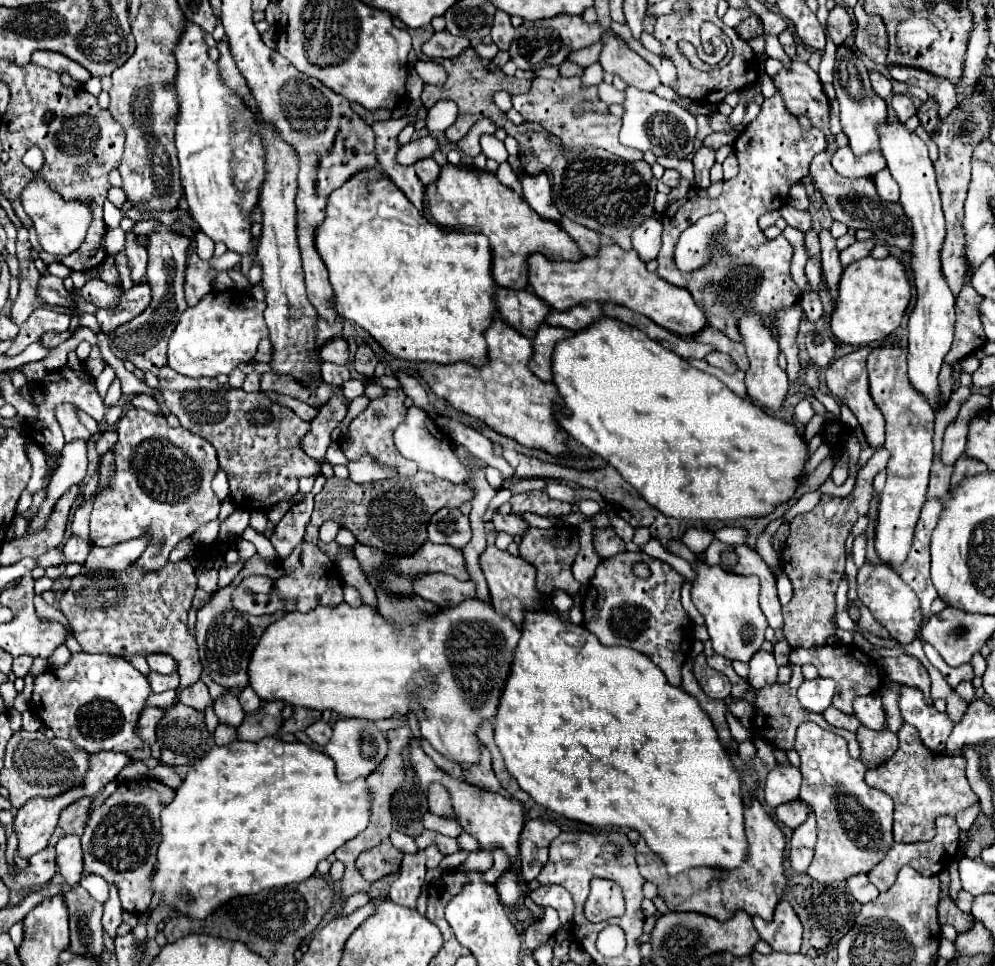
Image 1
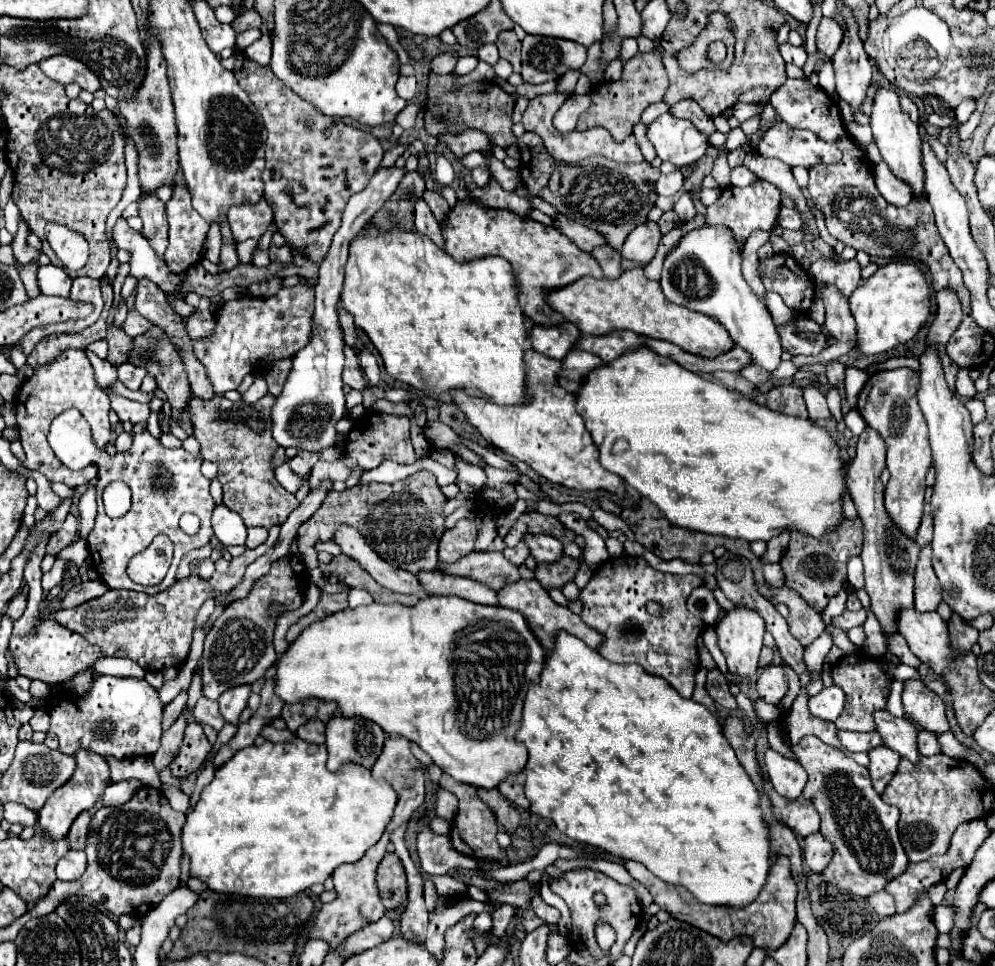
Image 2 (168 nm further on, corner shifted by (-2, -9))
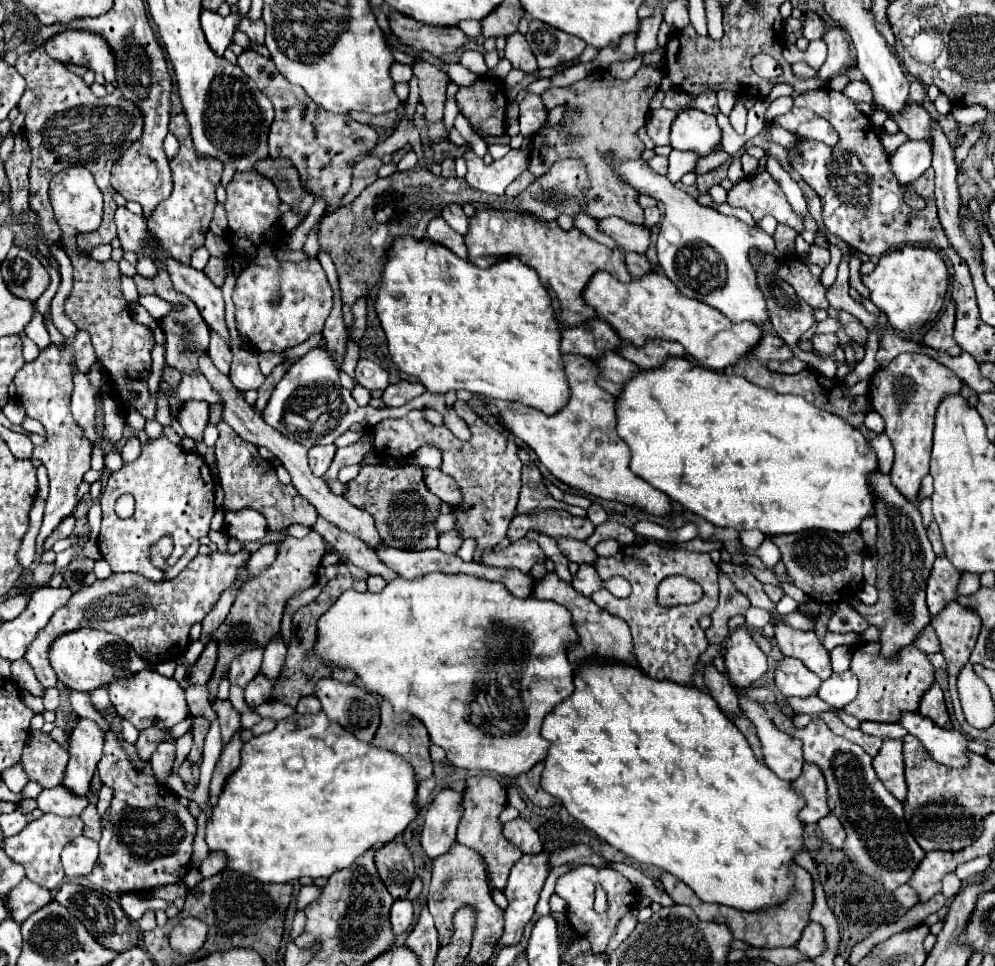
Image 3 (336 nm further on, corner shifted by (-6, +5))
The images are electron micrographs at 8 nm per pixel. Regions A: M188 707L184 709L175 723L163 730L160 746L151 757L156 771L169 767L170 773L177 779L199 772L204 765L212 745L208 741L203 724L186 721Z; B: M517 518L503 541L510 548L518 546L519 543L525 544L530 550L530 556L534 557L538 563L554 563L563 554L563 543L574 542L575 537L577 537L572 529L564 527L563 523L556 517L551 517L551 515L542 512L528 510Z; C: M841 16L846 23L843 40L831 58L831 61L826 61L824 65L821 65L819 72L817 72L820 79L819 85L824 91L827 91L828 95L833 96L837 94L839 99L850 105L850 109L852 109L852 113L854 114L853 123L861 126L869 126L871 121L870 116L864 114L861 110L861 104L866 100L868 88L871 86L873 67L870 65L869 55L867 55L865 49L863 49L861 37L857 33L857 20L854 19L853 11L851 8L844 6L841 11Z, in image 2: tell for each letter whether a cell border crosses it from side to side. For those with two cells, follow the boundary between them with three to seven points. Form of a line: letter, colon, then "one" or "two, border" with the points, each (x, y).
A: two, border (187, 722), (182, 740), (169, 762), (169, 766)
B: two, border (520, 542), (526, 533), (546, 533), (552, 534), (562, 544)
C: two, border (831, 61), (834, 77), (835, 93)

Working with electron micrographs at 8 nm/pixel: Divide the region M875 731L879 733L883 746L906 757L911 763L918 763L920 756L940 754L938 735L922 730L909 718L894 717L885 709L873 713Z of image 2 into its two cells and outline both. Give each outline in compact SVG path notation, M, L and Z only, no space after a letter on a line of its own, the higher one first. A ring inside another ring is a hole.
M885 709L873 713L875 731L879 733L883 746L906 757L911 763L918 763L920 752L917 745L915 722L909 718L894 717Z
M916 725L917 729L917 745L921 756L933 756L940 754L941 747L938 742L938 735L933 731L922 730Z

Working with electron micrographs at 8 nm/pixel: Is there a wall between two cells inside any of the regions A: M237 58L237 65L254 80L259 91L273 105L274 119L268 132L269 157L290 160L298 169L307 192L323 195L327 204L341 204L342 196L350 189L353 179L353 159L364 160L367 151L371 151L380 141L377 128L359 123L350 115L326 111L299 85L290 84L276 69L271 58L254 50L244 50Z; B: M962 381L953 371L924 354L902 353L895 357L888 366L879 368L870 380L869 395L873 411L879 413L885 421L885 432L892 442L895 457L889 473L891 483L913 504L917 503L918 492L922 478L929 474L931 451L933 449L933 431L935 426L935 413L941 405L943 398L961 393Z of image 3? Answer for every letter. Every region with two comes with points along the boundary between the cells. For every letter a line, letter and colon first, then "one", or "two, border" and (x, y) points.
A: one
B: one

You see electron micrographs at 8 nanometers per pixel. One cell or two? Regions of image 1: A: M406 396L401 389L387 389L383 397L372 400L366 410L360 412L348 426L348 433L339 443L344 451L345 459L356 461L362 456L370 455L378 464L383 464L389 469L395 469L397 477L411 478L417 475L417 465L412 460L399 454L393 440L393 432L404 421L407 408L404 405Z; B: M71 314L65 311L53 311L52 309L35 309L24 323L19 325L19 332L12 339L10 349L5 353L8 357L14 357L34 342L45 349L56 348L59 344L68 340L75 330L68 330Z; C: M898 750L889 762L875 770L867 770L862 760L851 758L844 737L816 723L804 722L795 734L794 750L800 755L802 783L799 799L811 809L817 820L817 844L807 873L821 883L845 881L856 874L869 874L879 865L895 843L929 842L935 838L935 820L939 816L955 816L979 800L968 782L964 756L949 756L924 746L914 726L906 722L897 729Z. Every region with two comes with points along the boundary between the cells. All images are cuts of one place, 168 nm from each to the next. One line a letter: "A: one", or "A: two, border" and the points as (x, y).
A: one
B: two, border (67, 330), (45, 331), (39, 337), (39, 341)
C: two, border (867, 770), (864, 775), (865, 782), (883, 791), (892, 801), (892, 837), (895, 842)

